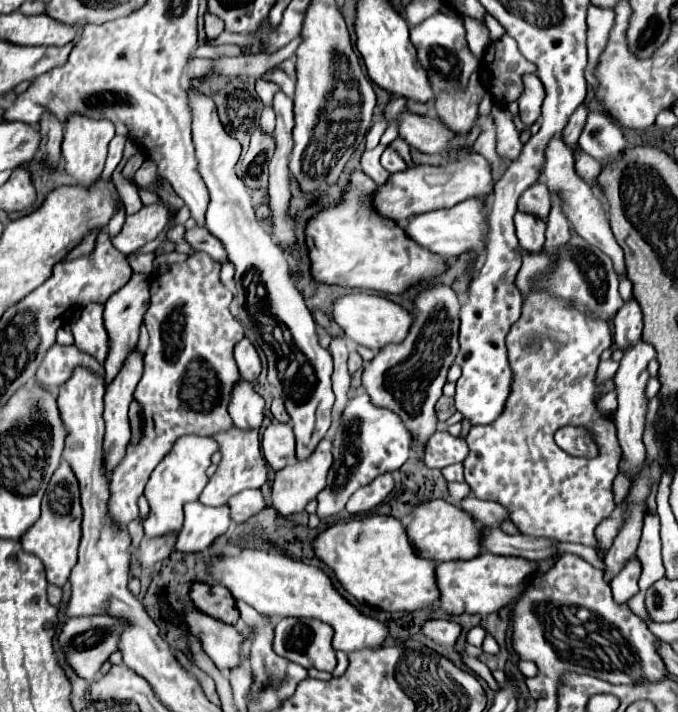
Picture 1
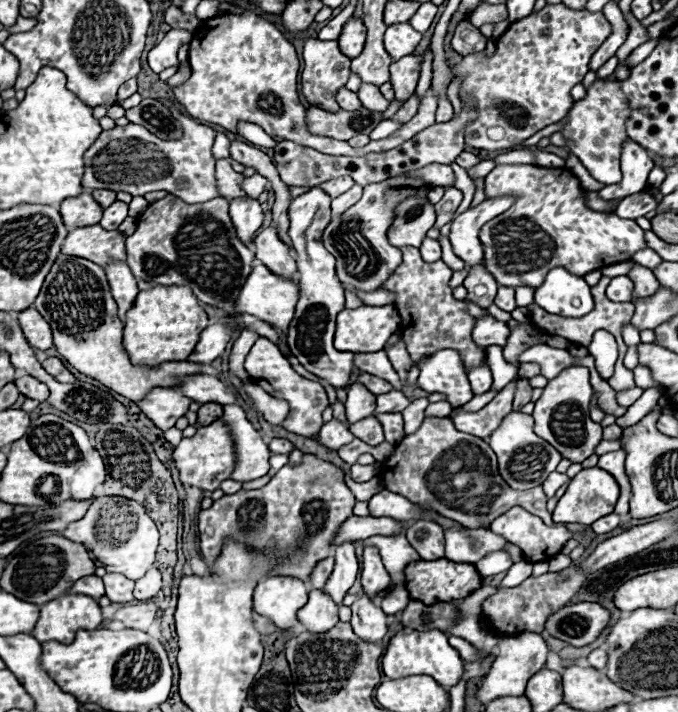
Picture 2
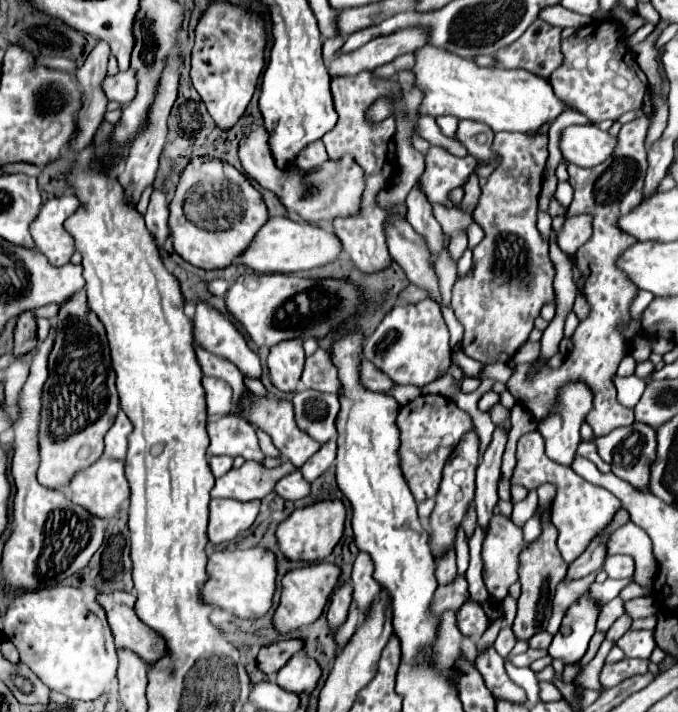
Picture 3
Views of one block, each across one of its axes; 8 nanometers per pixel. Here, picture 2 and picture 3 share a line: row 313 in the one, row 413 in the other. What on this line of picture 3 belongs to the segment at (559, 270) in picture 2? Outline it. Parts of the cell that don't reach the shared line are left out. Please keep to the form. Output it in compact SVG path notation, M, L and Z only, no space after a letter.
M572 380L572 382L566 382L558 394L556 394L556 402L554 406L550 408L548 416L542 418L538 422L538 432L542 434L544 438L544 444L546 444L546 456L558 464L566 464L570 466L574 456L576 456L576 450L578 450L578 444L580 444L580 426L584 424L588 412L592 410L592 402L594 402L594 392L592 388L582 382L582 380Z

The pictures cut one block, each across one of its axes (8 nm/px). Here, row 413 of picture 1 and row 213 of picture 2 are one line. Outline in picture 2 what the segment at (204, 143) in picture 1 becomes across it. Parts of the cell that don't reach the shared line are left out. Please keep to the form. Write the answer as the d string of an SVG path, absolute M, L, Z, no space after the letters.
M310 188L308 192L290 200L290 238L296 248L296 262L300 272L300 300L296 304L294 320L288 328L288 346L298 362L318 378L328 380L334 388L346 388L352 356L350 352L338 352L332 346L336 316L344 308L344 286L336 278L334 256L324 248L322 232L330 224L330 196L320 188Z

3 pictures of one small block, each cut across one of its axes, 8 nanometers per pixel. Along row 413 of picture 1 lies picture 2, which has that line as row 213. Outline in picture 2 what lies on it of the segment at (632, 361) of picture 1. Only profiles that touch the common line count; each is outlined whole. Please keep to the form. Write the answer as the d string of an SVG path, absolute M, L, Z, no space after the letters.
M638 192L638 194L626 196L624 200L620 200L616 214L620 218L626 218L626 220L636 220L640 216L646 216L650 210L656 210L656 206L658 206L658 202L652 194Z

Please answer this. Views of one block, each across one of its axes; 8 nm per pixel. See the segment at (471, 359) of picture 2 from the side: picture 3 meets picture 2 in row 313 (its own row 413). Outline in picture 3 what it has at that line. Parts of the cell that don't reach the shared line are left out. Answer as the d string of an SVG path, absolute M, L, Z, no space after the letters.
M422 394L400 408L396 426L400 428L400 448L398 448L400 468L410 492L414 494L416 502L434 498L442 480L442 468L450 452L464 436L464 432L474 428L468 412L460 410L454 404L454 400L448 400L440 394Z

